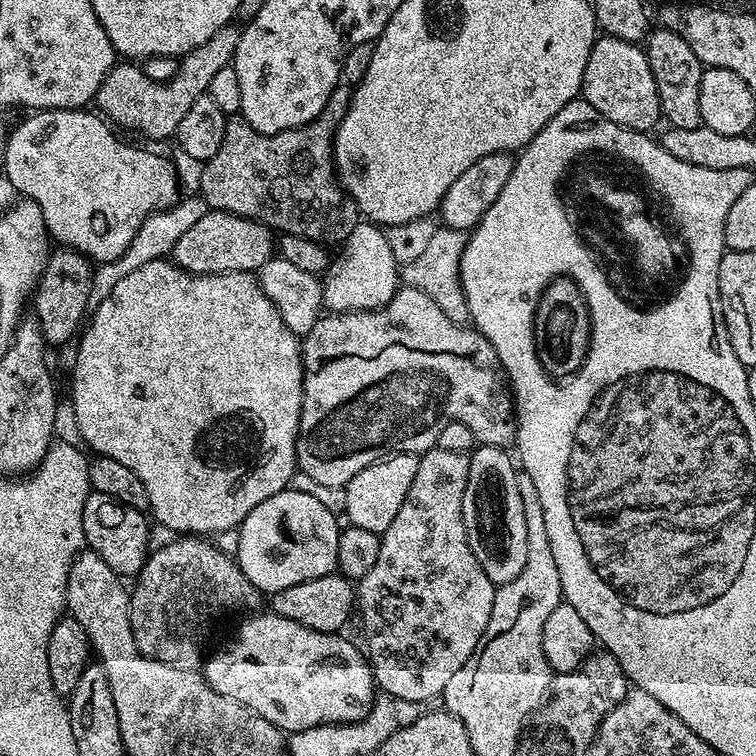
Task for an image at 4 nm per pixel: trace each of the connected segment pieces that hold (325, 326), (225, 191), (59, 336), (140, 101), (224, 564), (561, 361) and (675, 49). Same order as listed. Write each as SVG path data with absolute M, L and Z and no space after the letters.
M407 286L397 287L396 293L388 299L385 307L370 312L337 312L321 315L316 325L303 337L300 350L300 361L304 364L304 397L300 411L300 436L296 440L296 467L299 471L310 474L314 480L330 486L343 488L370 463L368 452L376 452L379 448L388 454L410 452L423 454L436 447L438 434L442 434L442 426L449 420L462 422L462 426L470 426L470 434L481 445L490 448L511 449L516 442L516 406L512 399L512 390L508 386L506 373L496 357L494 346L472 326L455 324L442 312L434 301L422 290Z
M337 84L319 116L309 124L278 134L262 134L243 118L229 119L218 154L202 170L199 195L209 209L245 216L277 233L305 236L328 246L343 242L362 220L356 203L340 187L332 155L336 131L342 118L346 118L352 93L349 85Z
M57 247L49 255L30 300L31 307L32 304L36 307L35 323L45 345L64 344L72 335L75 337L81 331L90 312L88 299L91 298L92 292L94 293L93 261L72 248Z
M230 23L216 31L205 44L183 57L176 71L166 81L150 78L144 73L143 67L135 63L117 63L108 71L96 92L94 104L99 115L111 121L117 129L129 128L132 132L141 132L148 140L175 137L178 122L182 122L192 103L207 93L214 74L218 74L218 70L229 67L235 61L241 33L241 29L236 27L235 23Z
M180 534L168 544L157 547L149 555L133 584L136 585L131 585L130 588L128 613L138 650L143 656L179 668L201 667L202 657L205 655L204 620L210 619L211 616L228 616L231 612L247 613L249 610L259 609L256 607L262 600L261 592L252 585L250 578L246 578L246 574L242 574L235 559L217 547L211 539L201 538L196 534Z
M556 277L540 296L535 312L535 342L540 364L551 377L567 378L583 367L591 344L591 320L580 288L568 277Z
M656 26L649 31L646 37L646 51L650 70L656 79L658 86L658 102L660 103L660 115L674 128L682 130L694 130L704 123L702 118L702 106L698 102L698 94L702 90L702 74L705 65L690 50L690 42L682 38L678 33L671 32L663 26Z

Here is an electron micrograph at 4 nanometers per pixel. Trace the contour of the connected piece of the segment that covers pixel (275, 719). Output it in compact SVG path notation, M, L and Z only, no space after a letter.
M271 610L265 612L265 616L256 616L260 614L249 615L247 617L249 620L237 630L236 640L230 641L221 652L214 653L212 657L209 655L207 659L203 661L202 675L211 688L218 690L222 694L226 694L230 698L234 698L238 702L242 702L247 708L254 710L262 718L266 718L266 722L278 726L280 731L285 734L310 730L311 727L318 727L320 724L352 724L363 720L364 716L371 710L373 701L376 700L378 696L378 689L376 687L376 680L372 676L372 665L369 664L367 659L362 655L361 649L359 652L359 650L344 637L344 634L319 632L316 628L308 628L305 624L299 624L290 618L282 618Z

